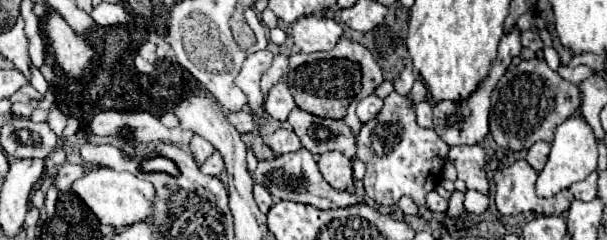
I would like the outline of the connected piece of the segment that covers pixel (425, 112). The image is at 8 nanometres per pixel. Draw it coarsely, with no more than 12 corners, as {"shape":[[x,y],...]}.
{"shape":[[429,102],[413,105],[417,122],[425,128],[433,126]]}

